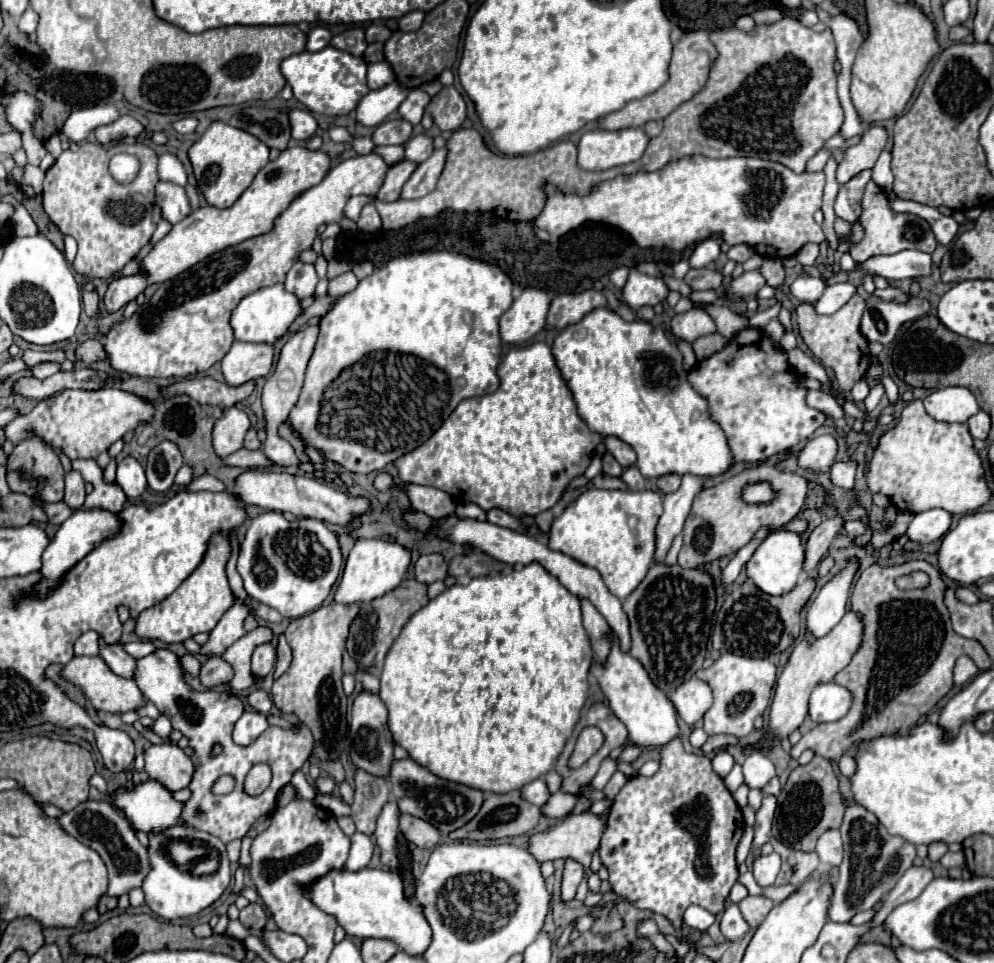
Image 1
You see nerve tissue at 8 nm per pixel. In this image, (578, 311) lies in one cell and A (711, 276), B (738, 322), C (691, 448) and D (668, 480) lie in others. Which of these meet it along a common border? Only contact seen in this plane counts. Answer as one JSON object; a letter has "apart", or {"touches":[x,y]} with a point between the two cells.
{"A":"apart","B":"apart","C":{"touches":[581,318]},"D":"apart"}

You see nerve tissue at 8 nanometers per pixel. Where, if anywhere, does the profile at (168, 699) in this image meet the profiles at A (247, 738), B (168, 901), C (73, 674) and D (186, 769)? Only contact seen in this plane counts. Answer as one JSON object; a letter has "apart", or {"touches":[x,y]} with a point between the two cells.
{"A":{"touches":[238,743]},"B":{"touches":[204,831]},"C":{"touches":[139,688]},"D":{"touches":[193,771]}}

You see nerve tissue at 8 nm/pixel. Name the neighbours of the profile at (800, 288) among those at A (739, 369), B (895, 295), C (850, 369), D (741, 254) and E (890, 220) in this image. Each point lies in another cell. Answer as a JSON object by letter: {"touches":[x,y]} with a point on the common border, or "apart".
{"A":"apart","B":"apart","C":{"touches":[806,302]},"D":"apart","E":"apart"}

